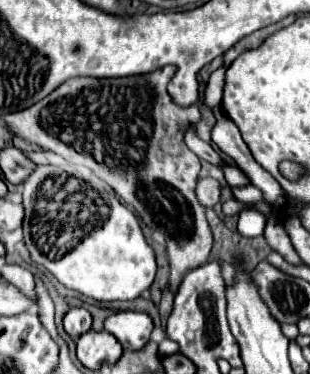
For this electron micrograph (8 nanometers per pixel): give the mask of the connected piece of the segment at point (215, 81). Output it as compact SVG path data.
M223 66L214 71L205 85L203 98L209 108L213 108L222 100L226 68Z

